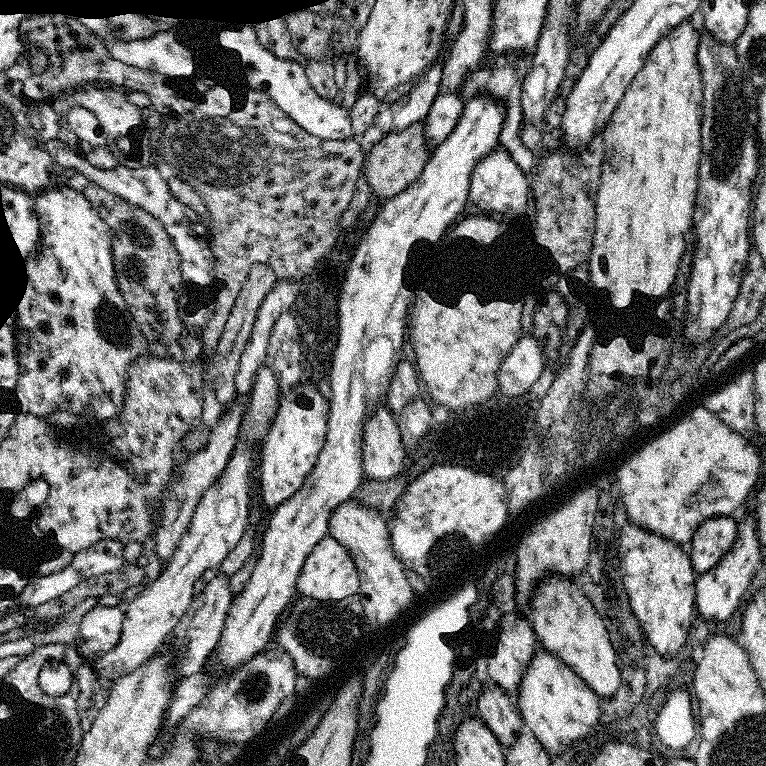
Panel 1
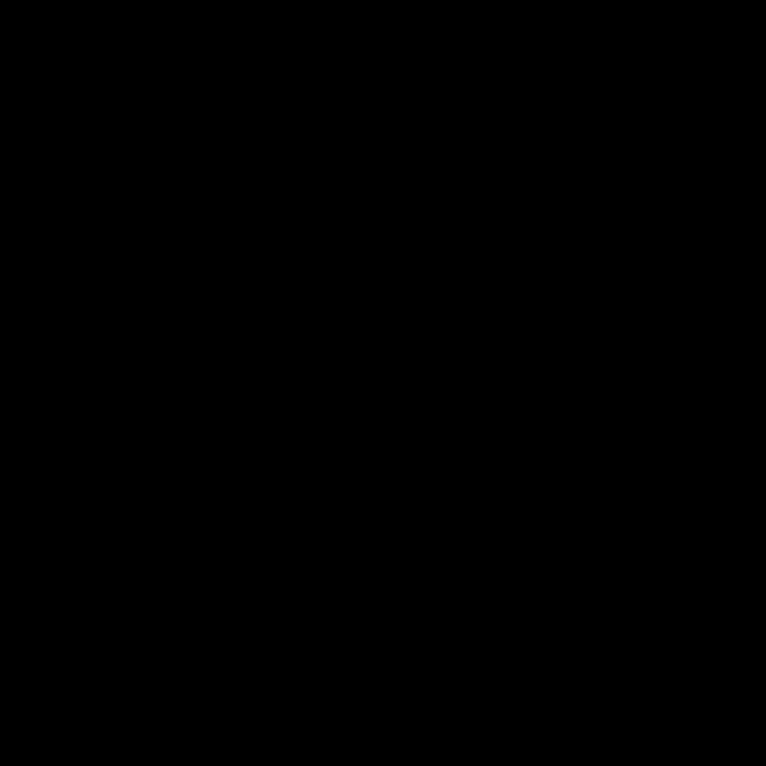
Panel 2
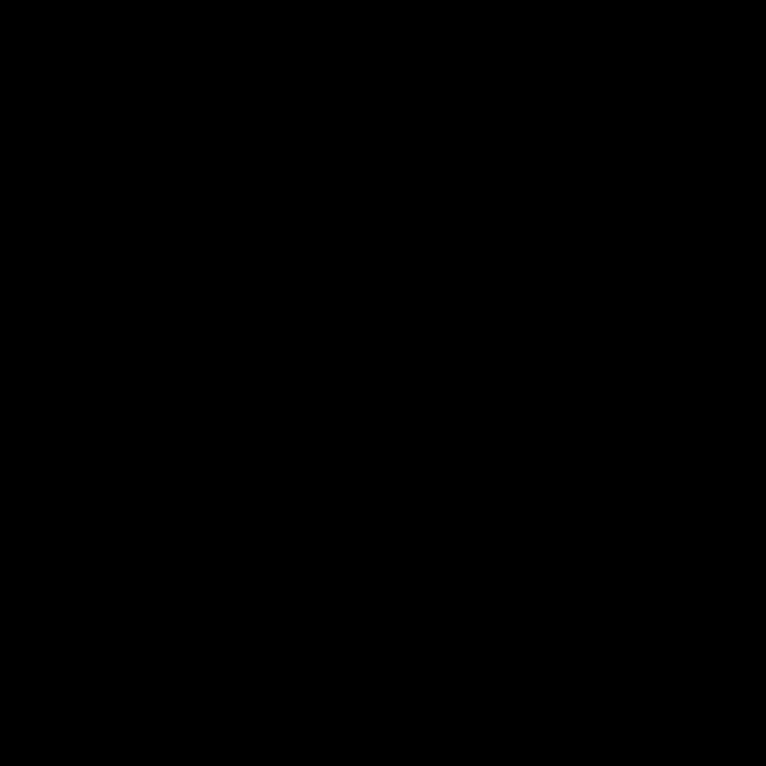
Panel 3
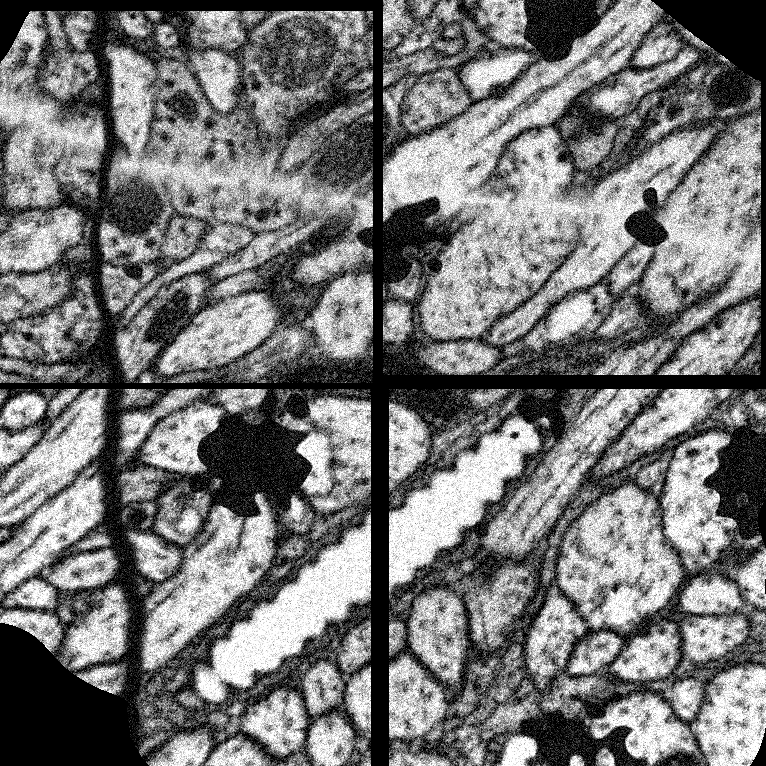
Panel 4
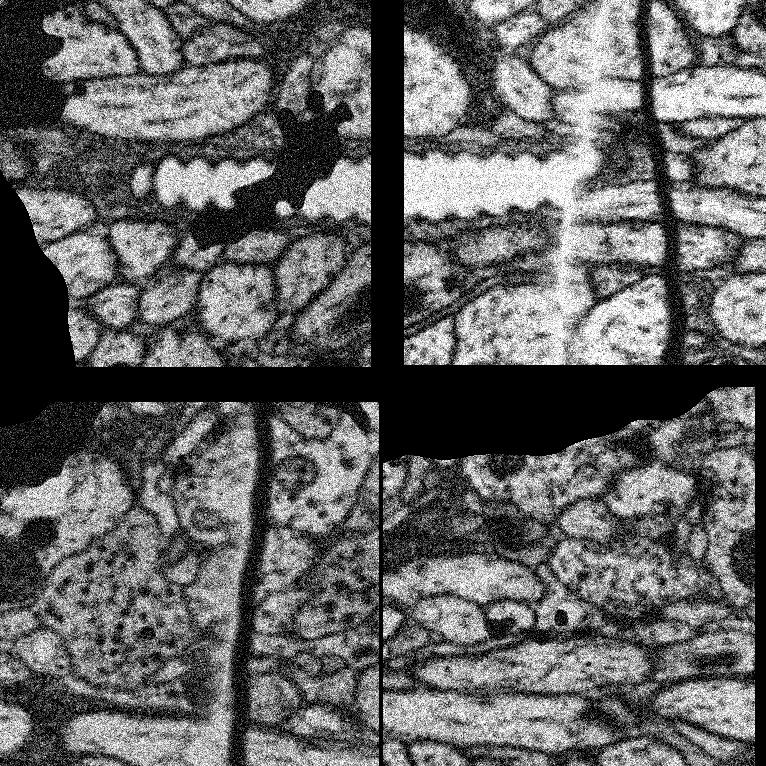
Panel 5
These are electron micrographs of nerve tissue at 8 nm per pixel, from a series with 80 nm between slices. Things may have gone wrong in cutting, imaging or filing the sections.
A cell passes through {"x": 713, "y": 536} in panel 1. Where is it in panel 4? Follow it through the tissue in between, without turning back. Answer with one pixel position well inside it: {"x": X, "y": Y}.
{"x": 595, "y": 654}

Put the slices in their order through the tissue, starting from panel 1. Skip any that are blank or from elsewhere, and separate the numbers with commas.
1, 4, 5

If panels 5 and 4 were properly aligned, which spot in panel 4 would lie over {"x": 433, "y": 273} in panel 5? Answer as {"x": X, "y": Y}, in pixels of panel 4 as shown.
{"x": 514, "y": 563}

